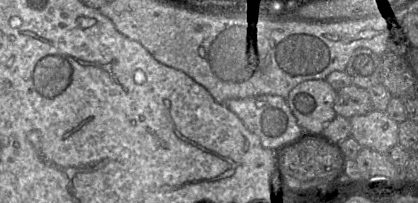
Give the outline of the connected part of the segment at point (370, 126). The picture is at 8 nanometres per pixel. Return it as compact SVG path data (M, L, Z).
M372 109L349 118L351 137L362 147L388 154L398 144L398 125L384 111Z

